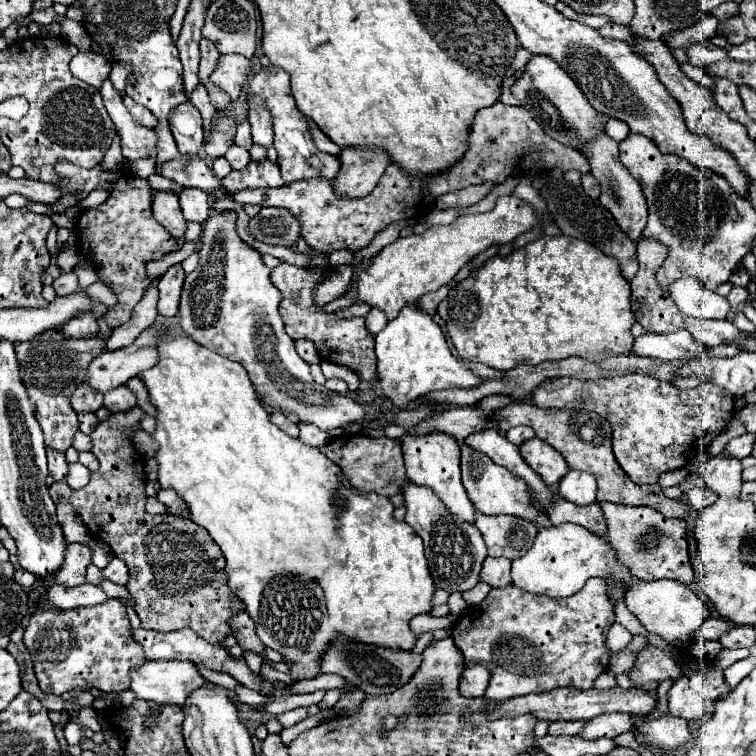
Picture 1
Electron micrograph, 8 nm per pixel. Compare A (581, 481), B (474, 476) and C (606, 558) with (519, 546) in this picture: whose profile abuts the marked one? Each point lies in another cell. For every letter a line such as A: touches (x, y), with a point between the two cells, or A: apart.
A: apart
B: touches (511, 515)
C: touches (529, 548)

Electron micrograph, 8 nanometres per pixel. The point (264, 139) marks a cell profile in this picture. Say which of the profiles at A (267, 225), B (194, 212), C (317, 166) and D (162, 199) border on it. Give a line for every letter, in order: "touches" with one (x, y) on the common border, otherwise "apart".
A: apart
B: apart
C: touches (270, 116)
D: apart

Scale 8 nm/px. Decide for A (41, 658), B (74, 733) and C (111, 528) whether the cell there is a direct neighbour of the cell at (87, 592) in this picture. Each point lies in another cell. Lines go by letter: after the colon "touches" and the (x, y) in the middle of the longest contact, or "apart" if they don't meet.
A: touches (84, 606)
B: apart
C: apart

